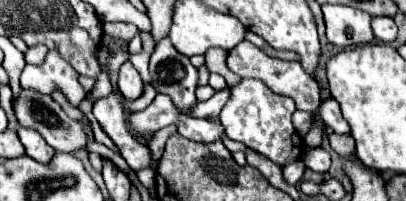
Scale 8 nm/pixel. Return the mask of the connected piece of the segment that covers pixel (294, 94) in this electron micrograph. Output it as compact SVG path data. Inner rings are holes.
M244 40L240 42L234 50L228 52L228 68L238 74L240 78L258 78L262 80L272 92L280 94L280 96L288 96L296 102L298 110L308 110L308 112L316 112L320 106L320 88L316 84L316 80L304 72L304 68L300 66L300 62L284 62L278 58L270 58L266 56L260 48L256 48L252 42Z

